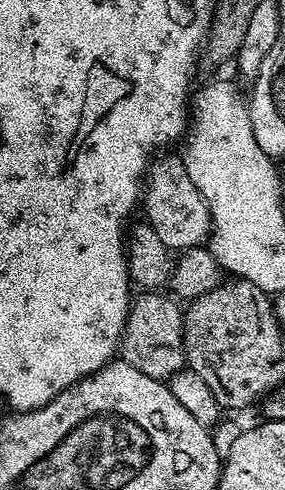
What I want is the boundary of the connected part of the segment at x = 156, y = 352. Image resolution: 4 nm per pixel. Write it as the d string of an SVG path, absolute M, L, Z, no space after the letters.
M144 292L137 295L131 303L129 316L126 318L122 340L119 343L121 359L132 364L134 368L153 379L165 381L177 374L185 367L185 354L182 348L183 342L183 317L181 305L178 306L172 299L164 296L162 292Z

